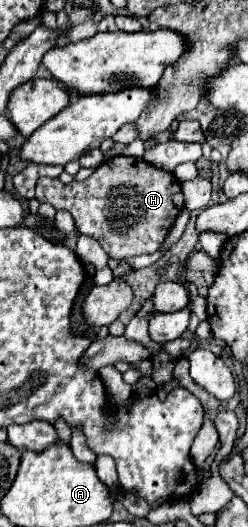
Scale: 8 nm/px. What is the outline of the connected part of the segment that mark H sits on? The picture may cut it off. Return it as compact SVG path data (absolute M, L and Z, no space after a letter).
M116 156L104 160L94 170L94 174L82 182L74 180L70 184L64 184L58 178L40 178L36 184L36 200L52 204L56 210L68 210L76 222L76 230L80 234L96 238L106 250L106 254L114 260L156 252L162 246L166 234L170 232L176 216L184 208L180 182L174 178L174 174L158 170L146 164L142 158L132 158L132 156Z

